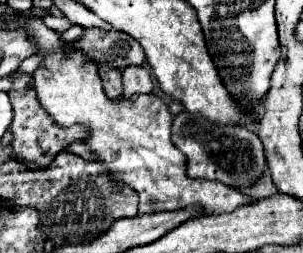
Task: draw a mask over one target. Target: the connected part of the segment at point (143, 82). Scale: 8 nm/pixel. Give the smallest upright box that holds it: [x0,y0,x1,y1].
[123,65,153,95]

